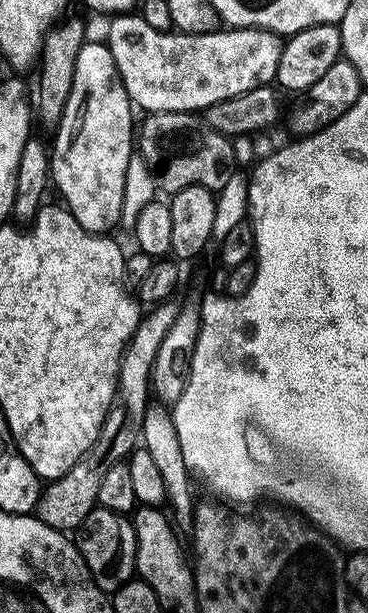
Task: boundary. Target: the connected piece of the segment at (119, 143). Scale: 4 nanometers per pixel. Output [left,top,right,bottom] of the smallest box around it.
[49,43,133,234]

